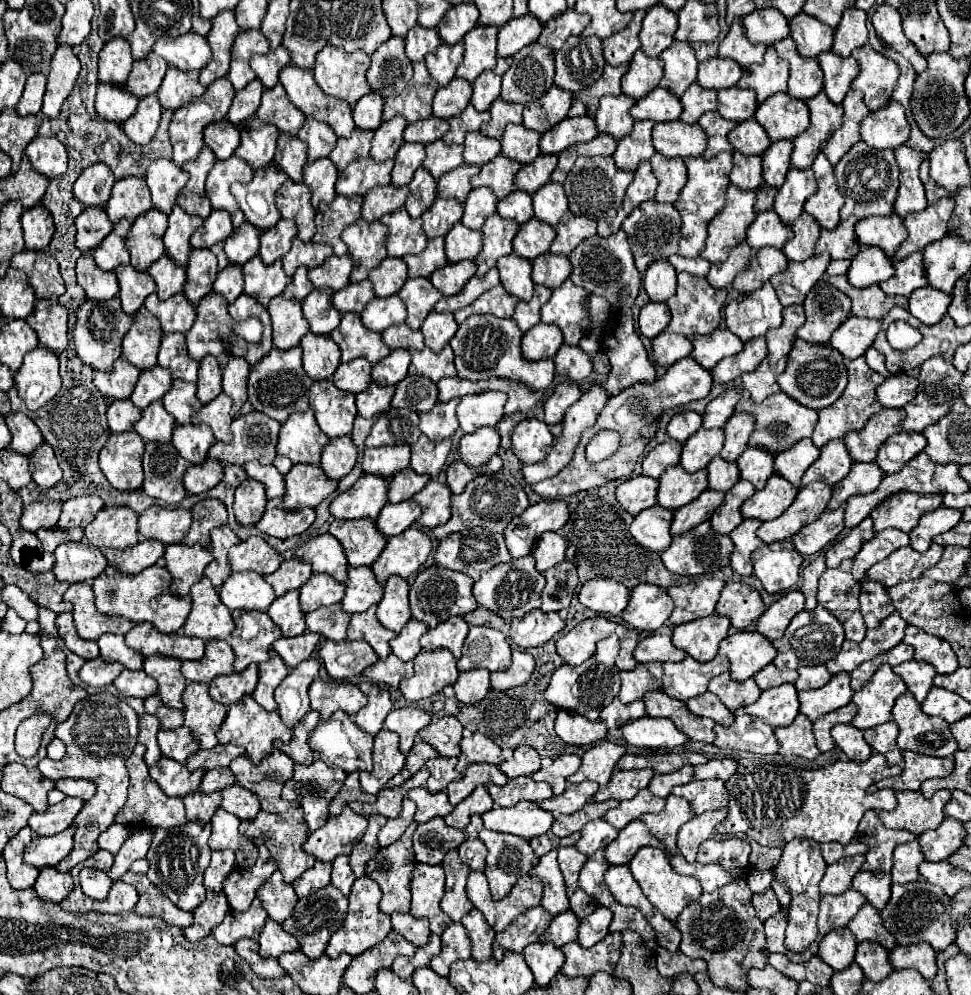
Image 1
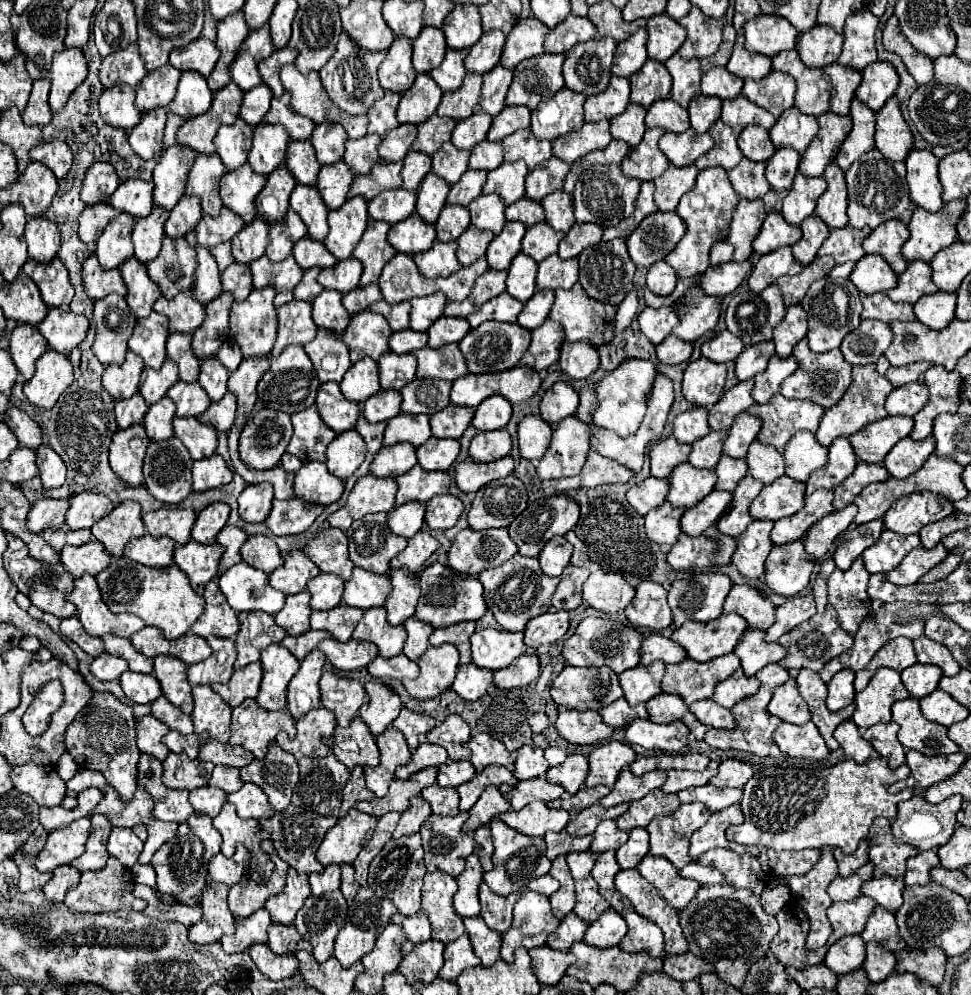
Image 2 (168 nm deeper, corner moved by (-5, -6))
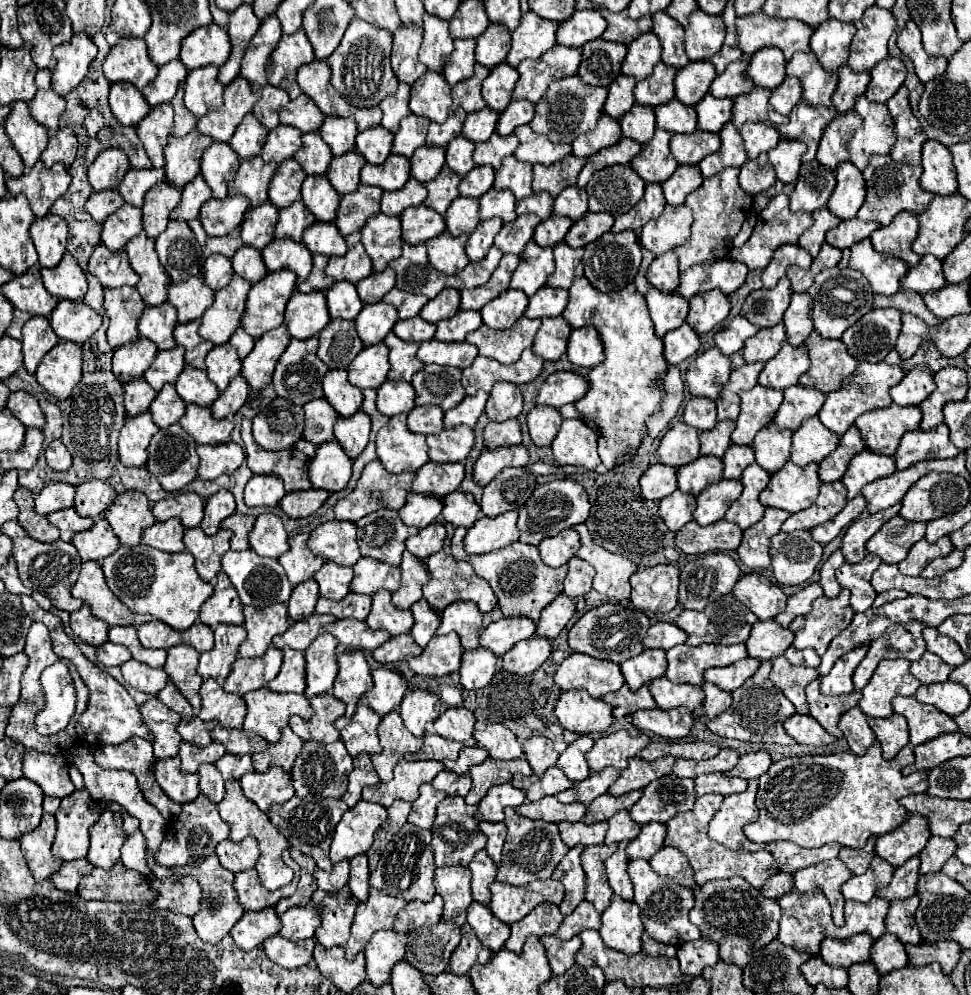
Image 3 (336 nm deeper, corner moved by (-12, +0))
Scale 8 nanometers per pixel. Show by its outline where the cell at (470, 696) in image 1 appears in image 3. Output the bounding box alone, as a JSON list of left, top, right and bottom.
[460,647,496,689]

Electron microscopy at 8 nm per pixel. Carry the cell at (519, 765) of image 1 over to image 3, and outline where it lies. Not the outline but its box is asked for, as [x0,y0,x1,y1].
[524,735,558,775]

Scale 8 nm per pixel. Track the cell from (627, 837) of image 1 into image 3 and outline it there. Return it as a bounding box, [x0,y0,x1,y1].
[628,823,666,859]

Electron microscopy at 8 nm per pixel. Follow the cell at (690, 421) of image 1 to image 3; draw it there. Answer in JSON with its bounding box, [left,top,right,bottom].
[682,397,716,431]

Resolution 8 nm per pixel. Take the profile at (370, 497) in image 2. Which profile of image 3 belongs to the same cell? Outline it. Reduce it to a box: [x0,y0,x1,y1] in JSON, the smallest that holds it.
[334,459,414,521]

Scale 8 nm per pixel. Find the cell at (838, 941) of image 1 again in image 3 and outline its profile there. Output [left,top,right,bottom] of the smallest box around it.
[820,933,874,969]

